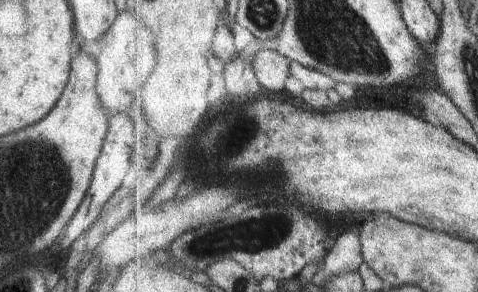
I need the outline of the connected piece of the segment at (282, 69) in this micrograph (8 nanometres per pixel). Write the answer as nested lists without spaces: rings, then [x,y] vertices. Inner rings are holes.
[[[270,49],[257,52],[252,69],[262,87],[273,93],[281,93],[283,89],[285,90],[285,81],[291,74],[290,61],[283,57],[283,54]]]

